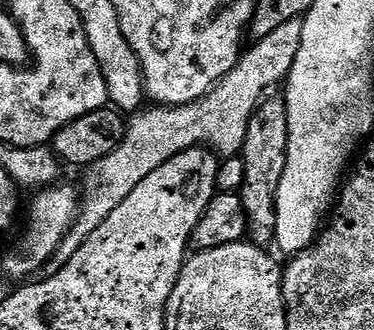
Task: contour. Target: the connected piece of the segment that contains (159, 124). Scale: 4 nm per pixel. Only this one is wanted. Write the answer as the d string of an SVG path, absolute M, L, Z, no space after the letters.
M302 19L289 21L265 39L252 43L240 56L238 66L194 104L147 106L134 113L127 120L121 146L117 146L109 158L101 158L101 162L93 166L95 177L87 193L82 193L75 225L69 234L65 234L61 246L45 265L46 275L52 276L61 271L65 262L77 254L85 238L89 238L89 234L93 234L93 230L97 230L97 226L101 226L101 222L105 222L105 218L109 218L109 214L113 214L113 210L117 210L117 206L121 206L121 202L125 202L125 198L129 198L129 194L133 194L133 190L137 190L137 186L141 186L141 182L145 182L157 166L165 166L169 158L200 146L210 148L223 158L240 155L245 146L245 130L253 114L274 89L271 87L286 81L293 58L297 58L302 29Z

